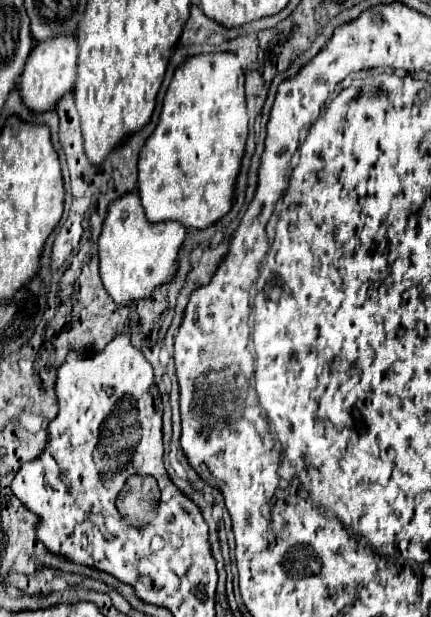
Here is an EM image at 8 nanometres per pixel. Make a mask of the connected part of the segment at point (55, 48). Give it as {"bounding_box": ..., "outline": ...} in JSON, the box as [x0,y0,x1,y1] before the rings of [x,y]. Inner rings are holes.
{"bounding_box":[20,36,78,112],"outline":[[[60,36],[52,38],[48,42],[40,42],[32,48],[32,54],[28,56],[24,74],[20,78],[20,96],[24,104],[32,112],[48,112],[54,110],[58,100],[72,92],[76,82],[76,60],[78,60],[78,44],[72,36]]]}

